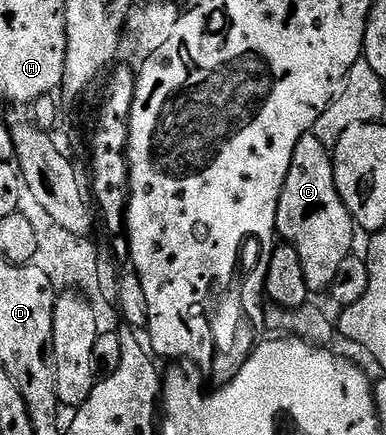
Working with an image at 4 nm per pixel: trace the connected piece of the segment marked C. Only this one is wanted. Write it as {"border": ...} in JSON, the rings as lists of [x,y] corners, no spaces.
{"border":[[[314,133],[303,135],[296,142],[294,157],[290,165],[290,173],[286,177],[284,188],[278,201],[276,225],[283,234],[285,231],[286,234],[292,235],[290,243],[300,255],[309,288],[313,292],[320,291],[323,287],[324,290],[331,288],[333,281],[336,280],[336,275],[345,266],[343,265],[344,258],[347,257],[348,250],[352,247],[352,227],[354,228],[354,220],[351,213],[346,209],[346,205],[336,188],[334,169],[332,168],[332,156],[329,148],[324,147],[322,141],[318,141],[318,137]]]}

